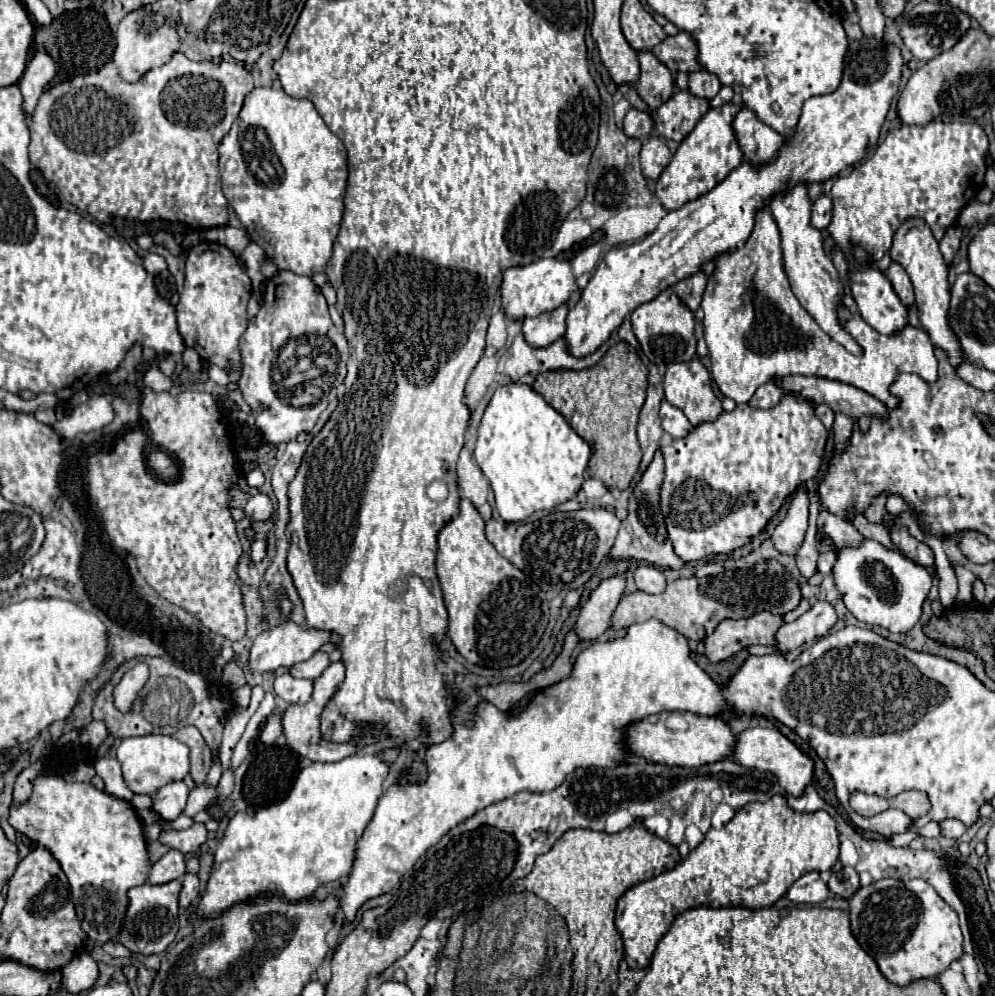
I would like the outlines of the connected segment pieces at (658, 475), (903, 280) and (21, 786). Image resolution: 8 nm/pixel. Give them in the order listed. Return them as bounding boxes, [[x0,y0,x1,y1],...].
[[609,449,685,571],[885,263,915,307],[13,761,43,805]]

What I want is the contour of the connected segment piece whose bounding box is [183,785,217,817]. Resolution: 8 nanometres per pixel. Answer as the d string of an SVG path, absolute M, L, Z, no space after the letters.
M205 785L195 787L195 789L191 791L191 795L189 795L187 807L183 809L183 815L187 815L187 817L197 815L199 811L203 811L203 809L209 805L209 801L211 801L215 795L217 795L217 787L205 787Z

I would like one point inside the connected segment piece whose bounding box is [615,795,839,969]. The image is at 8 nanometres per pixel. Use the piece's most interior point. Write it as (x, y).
(751, 862)

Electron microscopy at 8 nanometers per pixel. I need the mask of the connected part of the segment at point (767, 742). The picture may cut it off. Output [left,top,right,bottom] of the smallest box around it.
[733,727,813,797]

